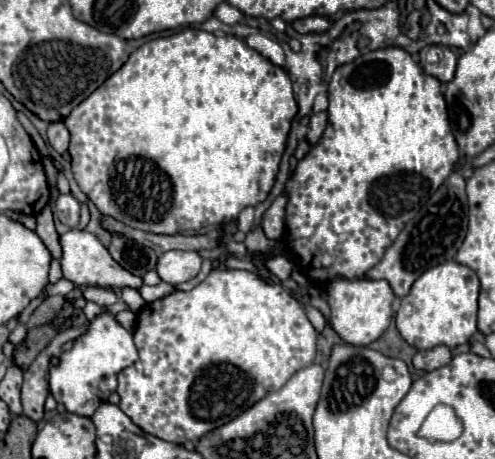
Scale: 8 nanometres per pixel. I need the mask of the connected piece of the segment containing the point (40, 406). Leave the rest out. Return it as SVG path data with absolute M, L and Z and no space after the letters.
M89 322L81 327L71 327L66 332L58 332L52 342L36 356L36 360L30 364L30 368L24 374L24 384L22 384L22 406L24 406L24 416L28 416L34 422L40 422L44 416L44 400L48 396L48 382L46 382L46 372L50 370L50 358L62 354L62 344L70 342L80 337L88 330Z

